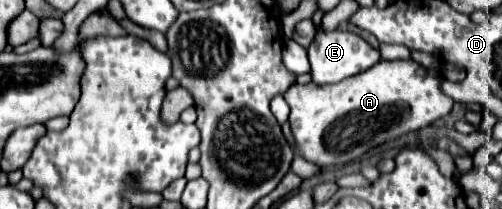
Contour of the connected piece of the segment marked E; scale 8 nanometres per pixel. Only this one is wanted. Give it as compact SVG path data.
M332 30L332 32L320 32L312 40L308 48L308 58L312 66L312 82L318 86L334 84L344 78L350 78L354 74L360 74L368 68L372 68L380 60L380 52L374 50L370 44L366 44L360 36L346 32L346 30Z

